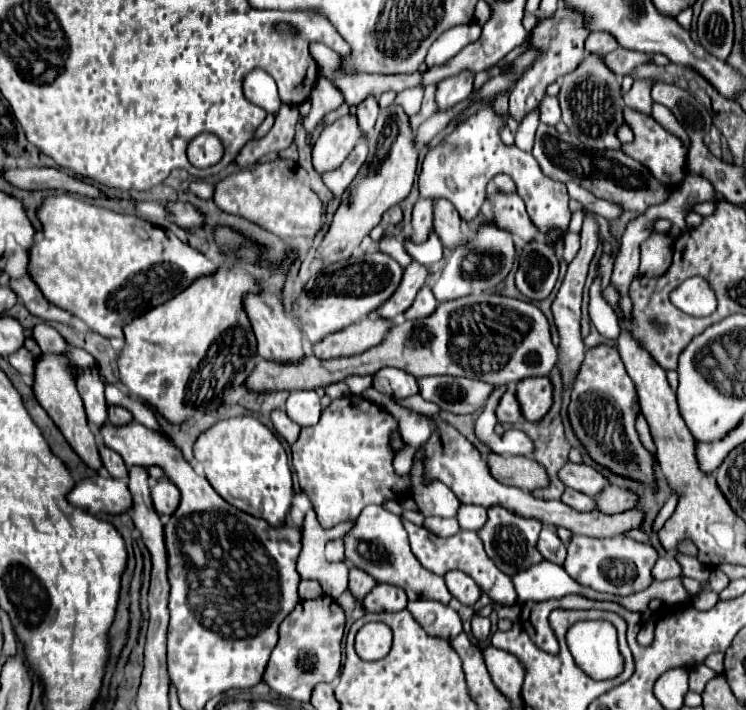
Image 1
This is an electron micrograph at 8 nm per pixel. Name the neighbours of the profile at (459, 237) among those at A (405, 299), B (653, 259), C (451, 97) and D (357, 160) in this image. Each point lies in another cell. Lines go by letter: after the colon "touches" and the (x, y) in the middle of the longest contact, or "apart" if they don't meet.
A: apart
B: apart
C: apart
D: apart

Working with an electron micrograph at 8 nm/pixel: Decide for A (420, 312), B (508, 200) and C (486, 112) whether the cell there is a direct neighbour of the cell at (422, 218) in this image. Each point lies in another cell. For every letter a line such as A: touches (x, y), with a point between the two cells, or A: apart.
A: apart
B: apart
C: touches (427, 197)

